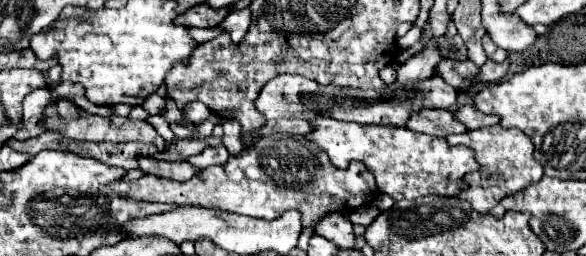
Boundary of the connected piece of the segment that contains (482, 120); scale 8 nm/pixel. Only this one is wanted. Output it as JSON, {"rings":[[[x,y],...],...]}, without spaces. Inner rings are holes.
{"rings":[[[462,106],[454,114],[460,122],[464,122],[468,126],[468,130],[476,130],[476,128],[484,128],[484,126],[492,126],[492,124],[500,122],[498,116],[482,114],[476,106]]]}

